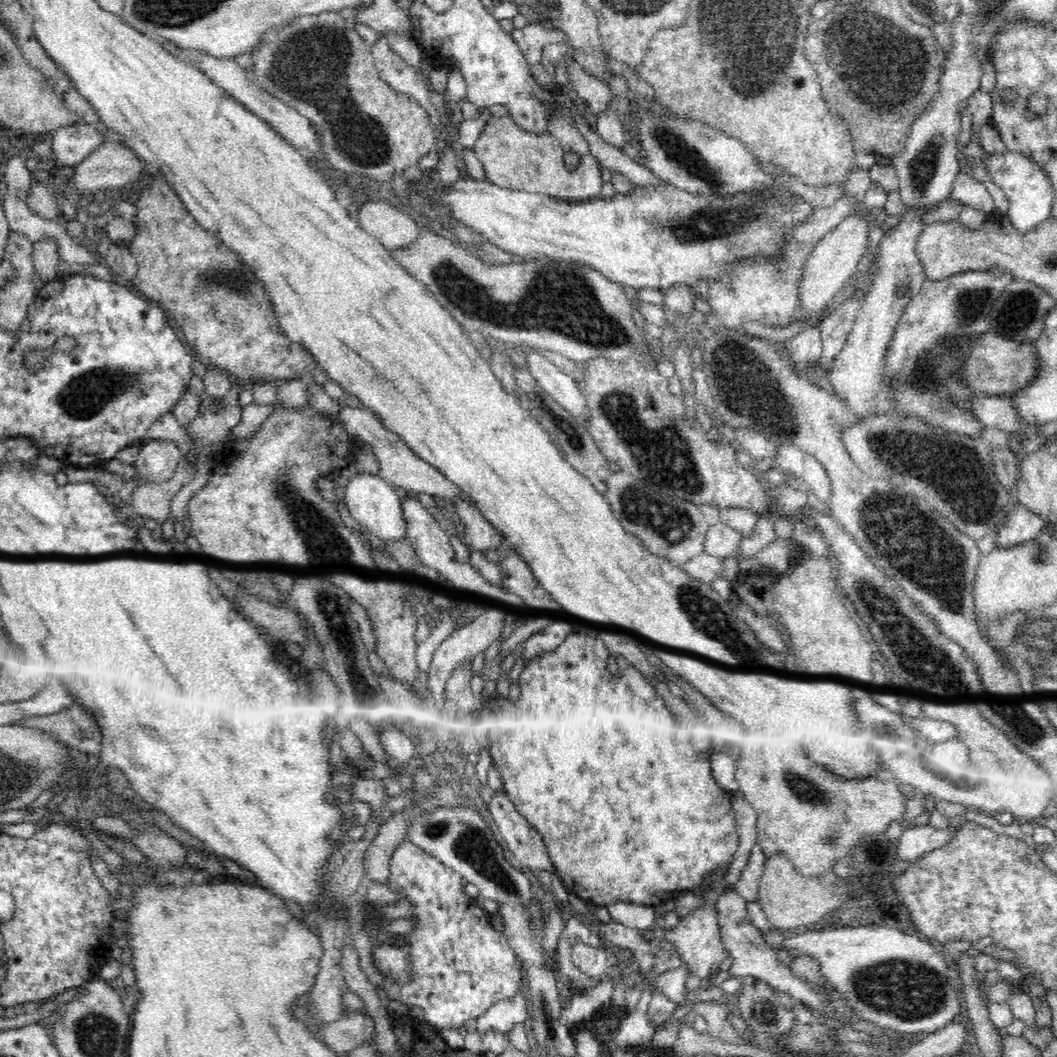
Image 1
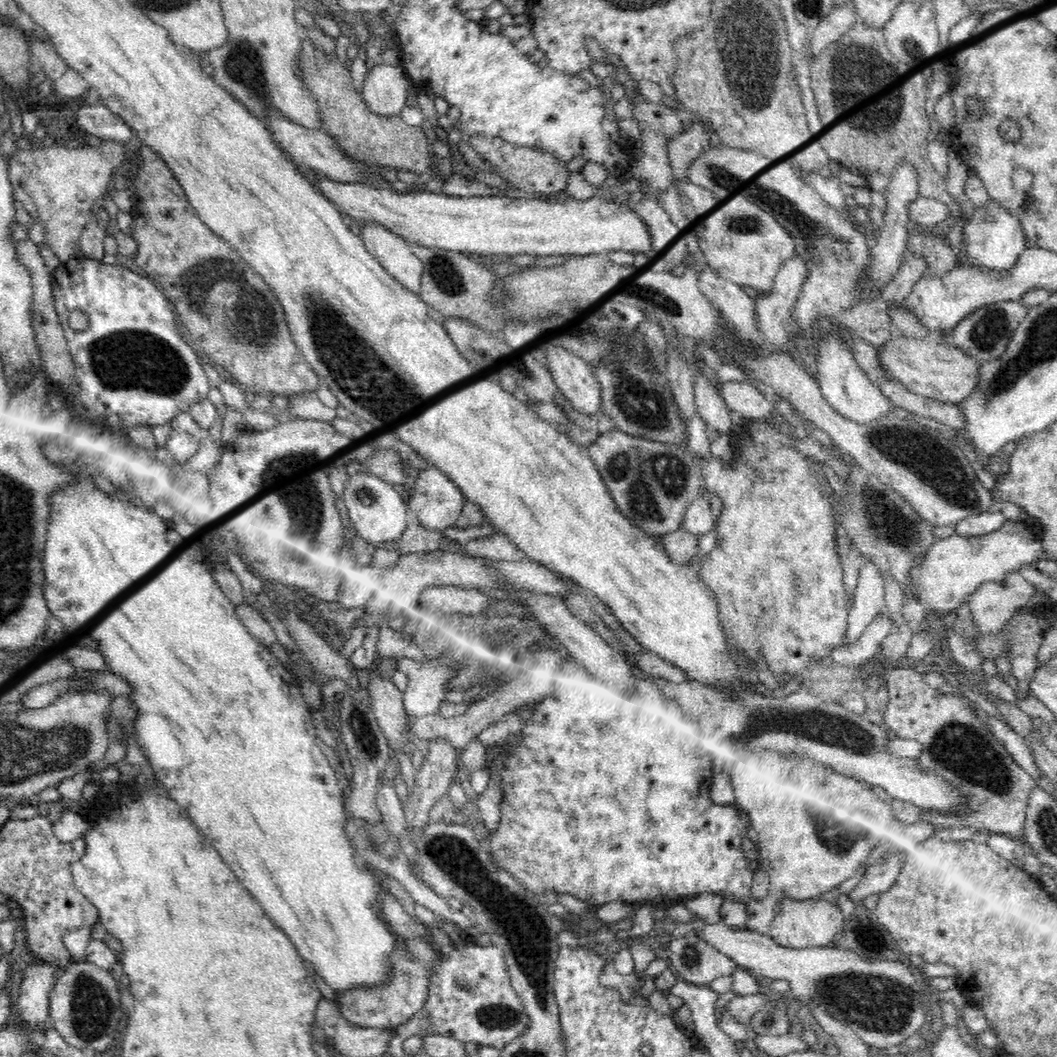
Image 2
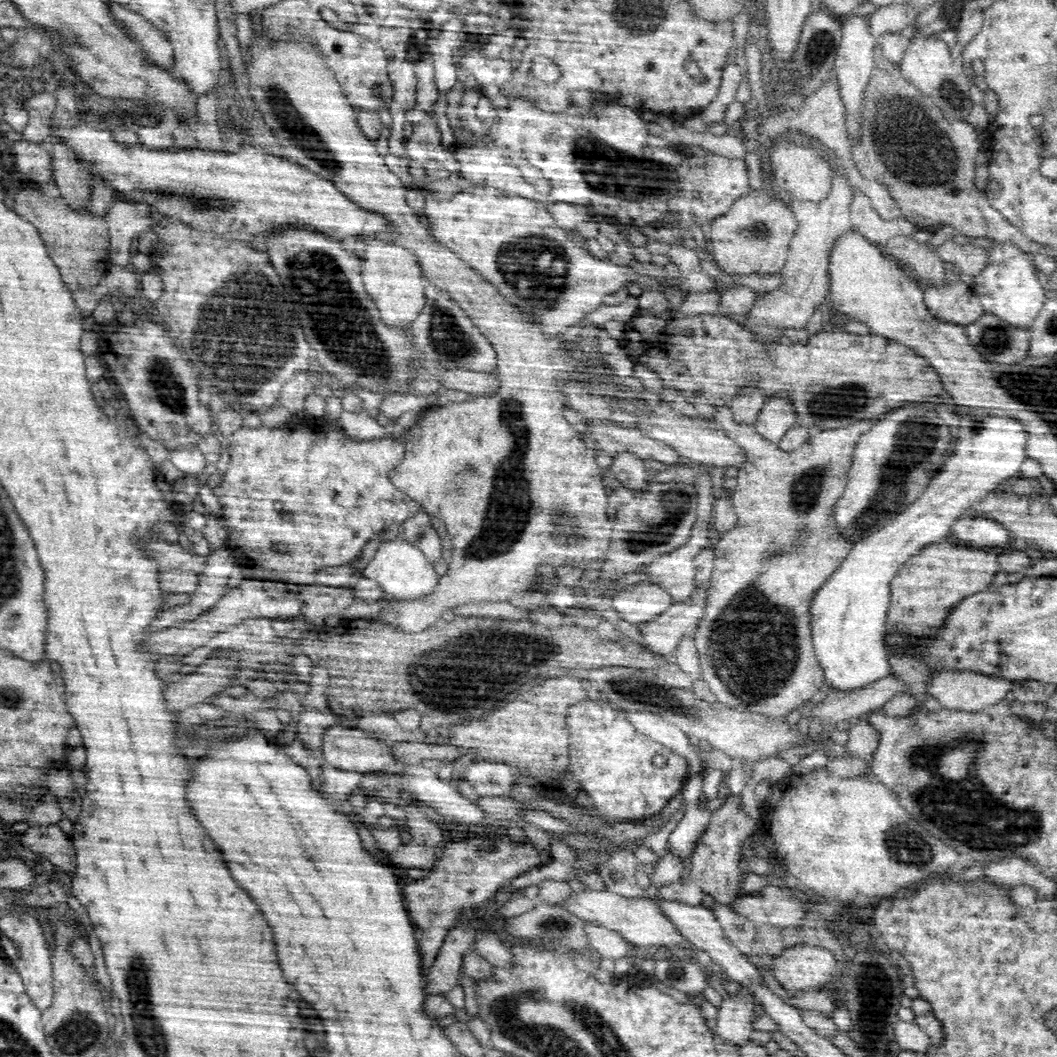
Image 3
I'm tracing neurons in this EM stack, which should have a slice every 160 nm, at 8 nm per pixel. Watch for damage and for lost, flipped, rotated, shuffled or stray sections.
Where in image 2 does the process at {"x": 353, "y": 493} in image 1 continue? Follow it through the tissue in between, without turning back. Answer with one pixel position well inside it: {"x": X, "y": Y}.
{"x": 380, "y": 513}

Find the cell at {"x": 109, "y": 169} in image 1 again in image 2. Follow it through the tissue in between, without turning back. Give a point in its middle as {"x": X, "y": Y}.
{"x": 61, "y": 186}

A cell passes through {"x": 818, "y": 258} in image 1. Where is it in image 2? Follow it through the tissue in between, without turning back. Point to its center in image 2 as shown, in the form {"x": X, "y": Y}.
{"x": 774, "y": 312}

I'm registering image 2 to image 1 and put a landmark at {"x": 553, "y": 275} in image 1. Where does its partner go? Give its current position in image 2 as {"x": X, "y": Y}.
{"x": 555, "y": 266}

